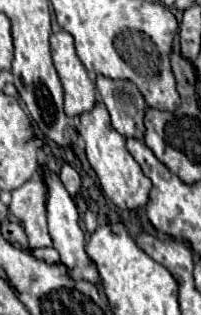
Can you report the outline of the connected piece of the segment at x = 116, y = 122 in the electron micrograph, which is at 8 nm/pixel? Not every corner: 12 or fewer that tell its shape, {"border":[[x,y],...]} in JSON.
{"border":[[95,79],[123,137],[143,139],[145,101],[127,79]]}

